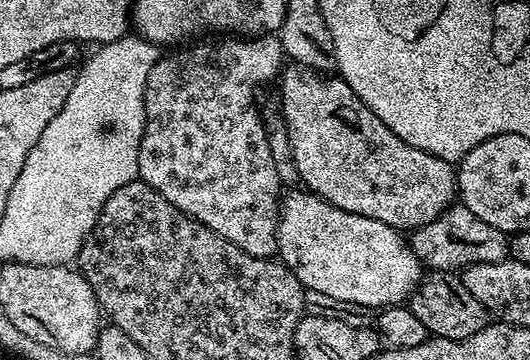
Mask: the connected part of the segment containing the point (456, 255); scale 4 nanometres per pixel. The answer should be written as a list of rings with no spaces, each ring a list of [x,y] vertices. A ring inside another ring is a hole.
[[[453,205],[440,218],[411,232],[410,246],[425,268],[460,273],[476,263],[505,262],[508,259],[508,240],[509,236],[505,232],[494,229],[494,225],[486,225],[482,217],[474,217],[468,207]]]

